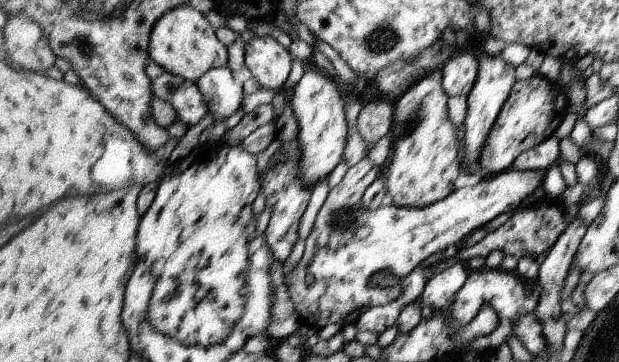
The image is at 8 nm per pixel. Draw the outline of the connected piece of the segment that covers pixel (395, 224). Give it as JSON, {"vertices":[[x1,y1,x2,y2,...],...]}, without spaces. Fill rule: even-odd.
{"vertices":[[363,158,350,167,341,182,328,193,321,209,317,212,311,233,305,240,304,256,285,283,290,299,294,303,294,309,301,317,302,323,307,326,312,325,319,331,329,324,341,326,356,324,369,308,382,306,397,299,403,293,403,281,408,279,425,257,447,248,448,245,463,242,476,229,483,228,493,218,517,210,526,197,543,185,548,170,547,168,528,170,510,168,496,176,488,176,477,185,456,189,444,200,425,206,423,209,401,208,386,203,375,211,365,211,361,196,373,181,383,176,384,172,384,167,373,164,370,159],[379,270,391,272,399,277,401,283,390,288,371,287,369,278]]}

